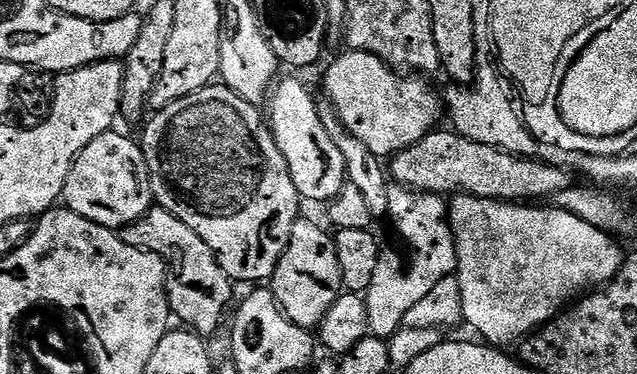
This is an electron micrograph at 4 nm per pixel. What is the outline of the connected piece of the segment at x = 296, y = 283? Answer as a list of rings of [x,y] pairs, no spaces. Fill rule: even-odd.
[[[298,219],[294,223],[286,251],[282,259],[278,259],[270,288],[280,310],[291,321],[298,323],[298,327],[312,331],[320,326],[345,288],[342,283],[342,267],[338,267],[335,236],[323,224],[315,225],[312,221],[304,220]]]

